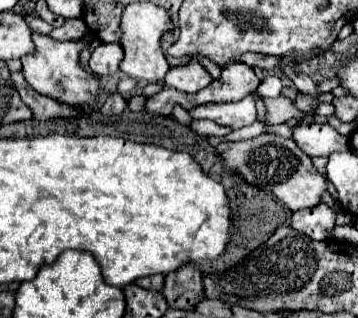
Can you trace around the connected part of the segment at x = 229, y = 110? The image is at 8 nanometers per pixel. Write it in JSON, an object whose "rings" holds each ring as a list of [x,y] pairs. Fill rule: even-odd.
{"rings":[[[248,95],[236,103],[206,103],[188,111],[192,119],[212,119],[218,125],[228,125],[232,129],[240,129],[256,121],[254,97]]]}

